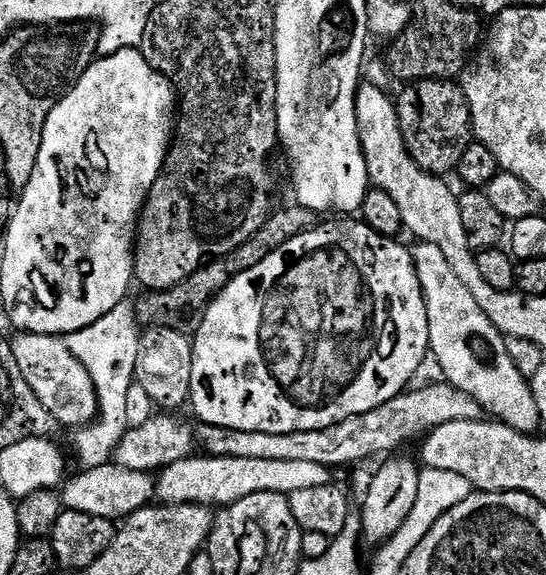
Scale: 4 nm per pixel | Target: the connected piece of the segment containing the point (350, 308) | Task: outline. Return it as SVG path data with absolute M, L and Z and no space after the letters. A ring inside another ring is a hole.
M368 234L367 248L359 247L356 251L349 249L312 250L300 263L291 265L291 275L283 279L283 284L271 295L271 363L275 363L275 375L283 379L283 391L279 391L279 403L295 403L295 415L299 415L299 407L303 407L303 423L295 419L295 427L303 427L307 431L324 431L330 427L346 424L346 419L355 419L358 415L367 415L370 411L386 408L411 382L415 374L423 367L423 362L432 354L431 347L431 315L427 312L427 299L423 296L423 283L411 255L394 238L383 238L379 234Z

